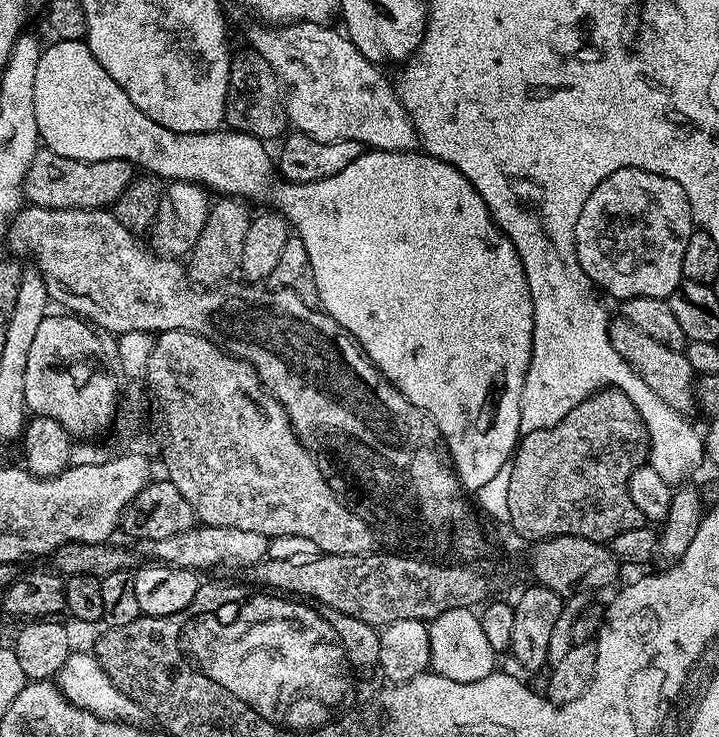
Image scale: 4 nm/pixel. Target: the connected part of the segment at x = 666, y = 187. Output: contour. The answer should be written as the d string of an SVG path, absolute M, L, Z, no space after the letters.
M620 168L610 174L586 198L582 214L574 230L578 262L601 293L609 292L616 302L635 296L667 300L684 279L682 258L686 242L694 231L694 221L686 190L676 180L666 178L663 172L647 172L641 168Z

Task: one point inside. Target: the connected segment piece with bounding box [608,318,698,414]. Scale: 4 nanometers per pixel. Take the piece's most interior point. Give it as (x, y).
(668, 372)

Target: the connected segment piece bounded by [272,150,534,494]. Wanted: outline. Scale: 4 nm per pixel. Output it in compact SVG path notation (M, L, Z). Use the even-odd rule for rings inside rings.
M365 150L346 170L338 170L338 174L330 174L330 178L322 178L305 184L280 182L272 200L279 208L285 220L294 229L295 235L302 238L306 246L306 254L310 254L310 266L314 266L314 282L318 282L320 295L319 307L334 318L352 335L353 340L364 349L372 365L382 373L394 387L414 406L422 409L438 426L443 447L452 458L452 467L457 477L469 493L474 494L486 482L491 482L498 470L509 467L513 453L520 440L520 399L522 386L532 361L532 335L534 334L534 306L530 298L530 286L526 282L526 274L522 270L522 262L518 258L518 250L514 250L514 242L494 222L486 202L478 194L478 190L468 181L453 164L439 160L420 150L410 152L381 152Z

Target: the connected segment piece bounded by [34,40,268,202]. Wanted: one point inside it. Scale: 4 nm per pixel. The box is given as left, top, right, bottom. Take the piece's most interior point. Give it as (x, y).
(82, 113)

